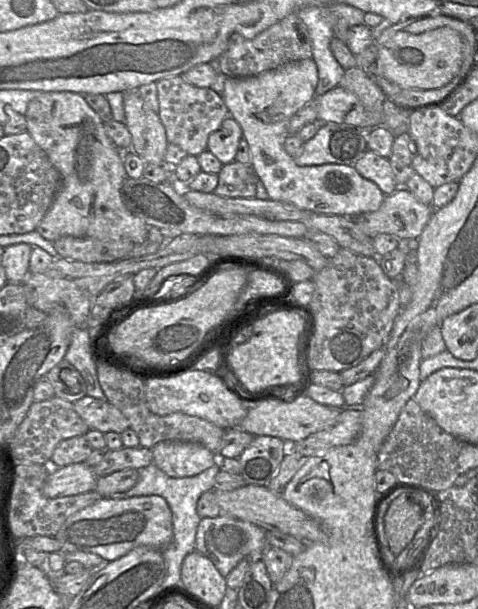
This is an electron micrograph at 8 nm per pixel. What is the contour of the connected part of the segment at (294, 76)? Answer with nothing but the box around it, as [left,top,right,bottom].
[223,58,385,217]

